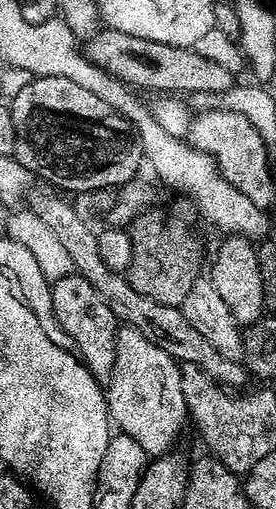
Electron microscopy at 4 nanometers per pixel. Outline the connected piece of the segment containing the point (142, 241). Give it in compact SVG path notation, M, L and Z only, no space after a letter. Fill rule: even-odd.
M151 208L141 210L130 222L134 251L126 277L138 294L146 294L146 298L154 298L154 302L162 302L162 306L179 308L186 294L190 294L190 286L201 279L204 248L186 217L175 216L164 208Z

